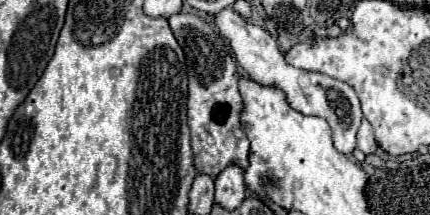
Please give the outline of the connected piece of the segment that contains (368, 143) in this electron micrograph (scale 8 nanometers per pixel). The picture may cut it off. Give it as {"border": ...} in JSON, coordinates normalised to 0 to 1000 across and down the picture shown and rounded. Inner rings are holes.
{"border":[[[849,553],[840,563],[835,619],[830,619],[830,693],[840,693],[849,721],[863,721],[863,712],[877,702],[877,665],[872,665],[863,581],[858,581],[858,563],[849,563]]]}

